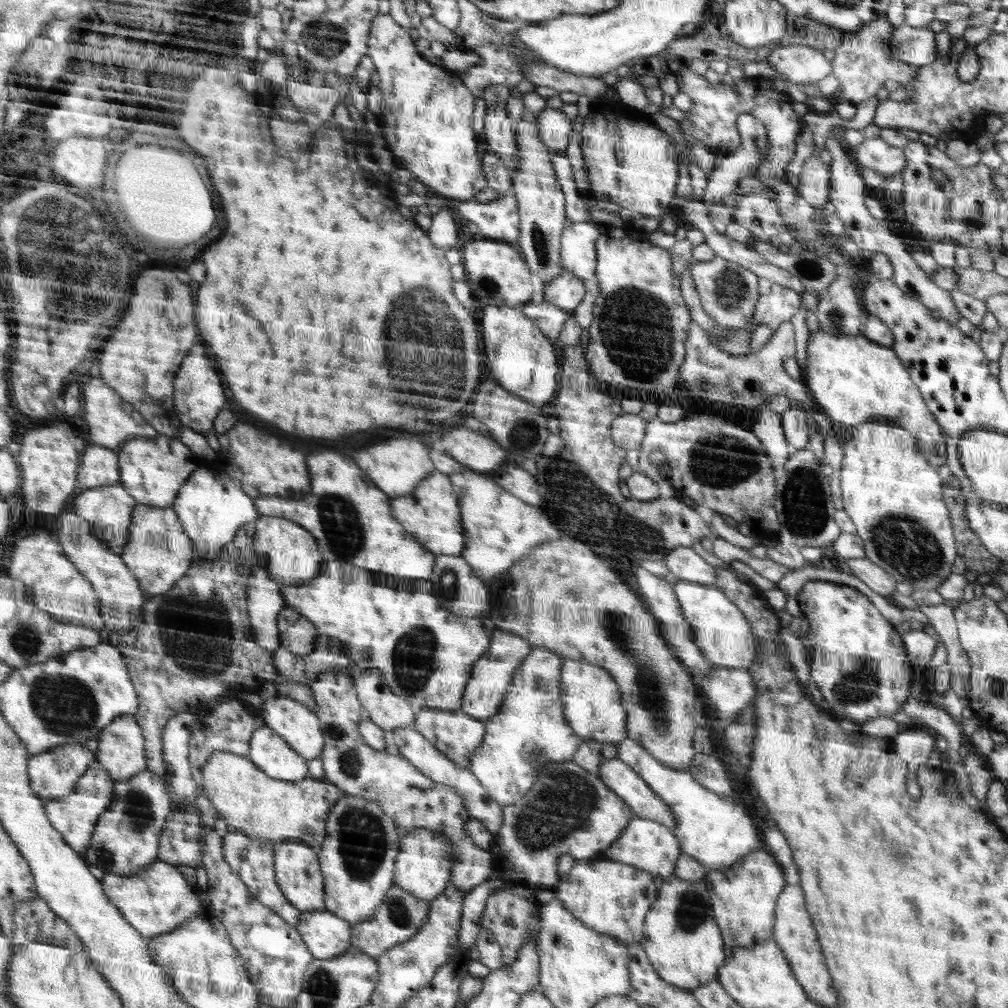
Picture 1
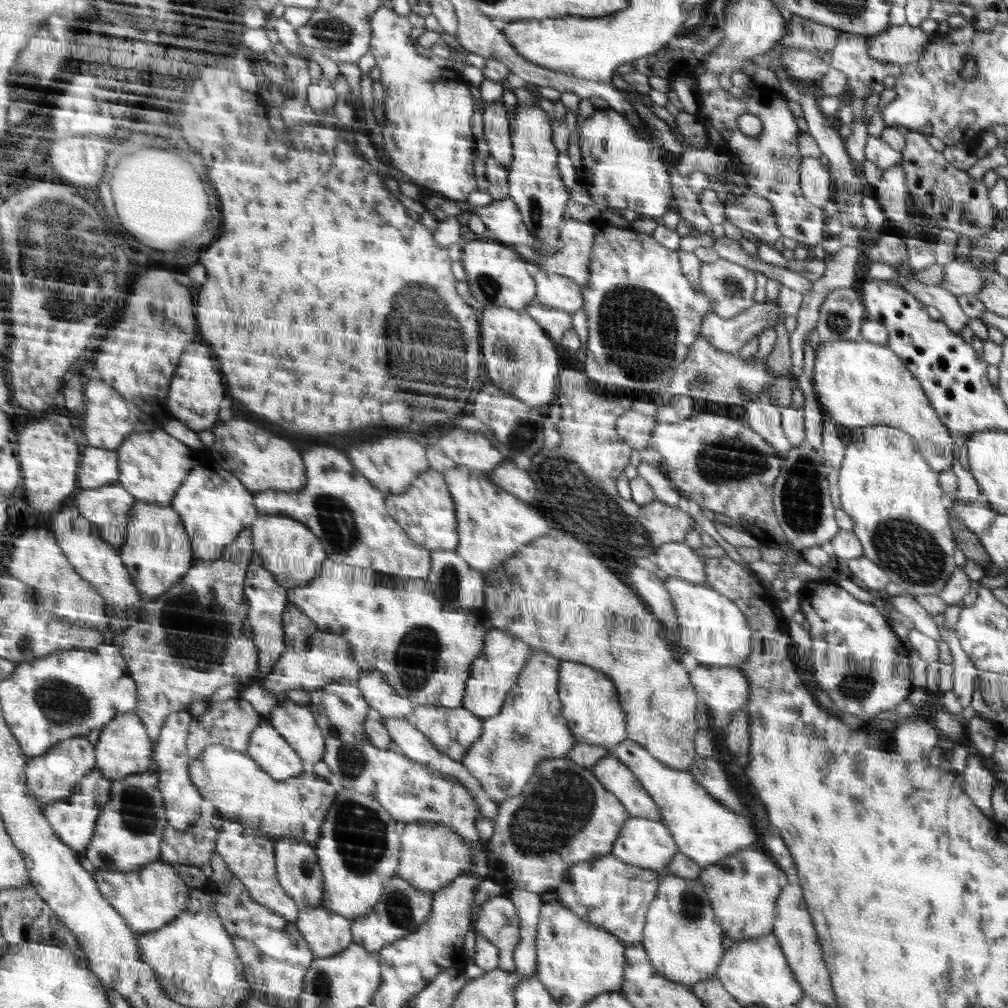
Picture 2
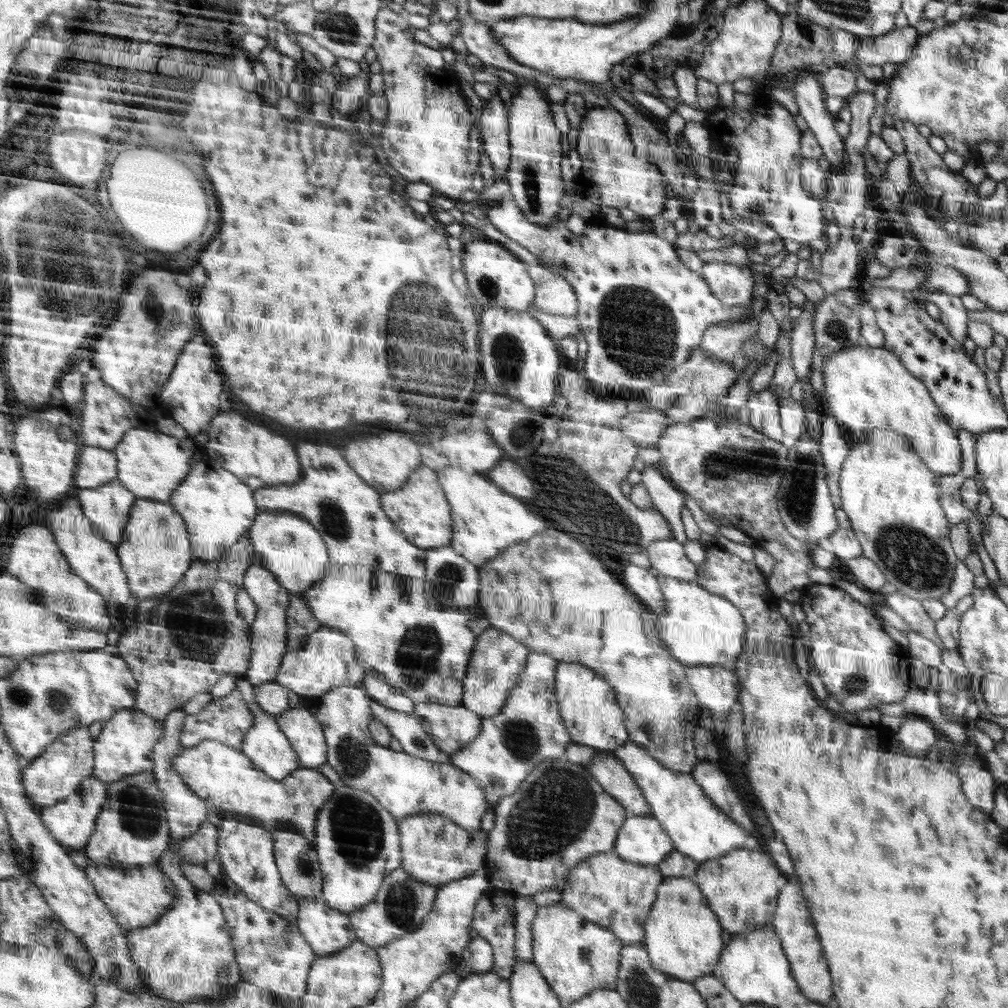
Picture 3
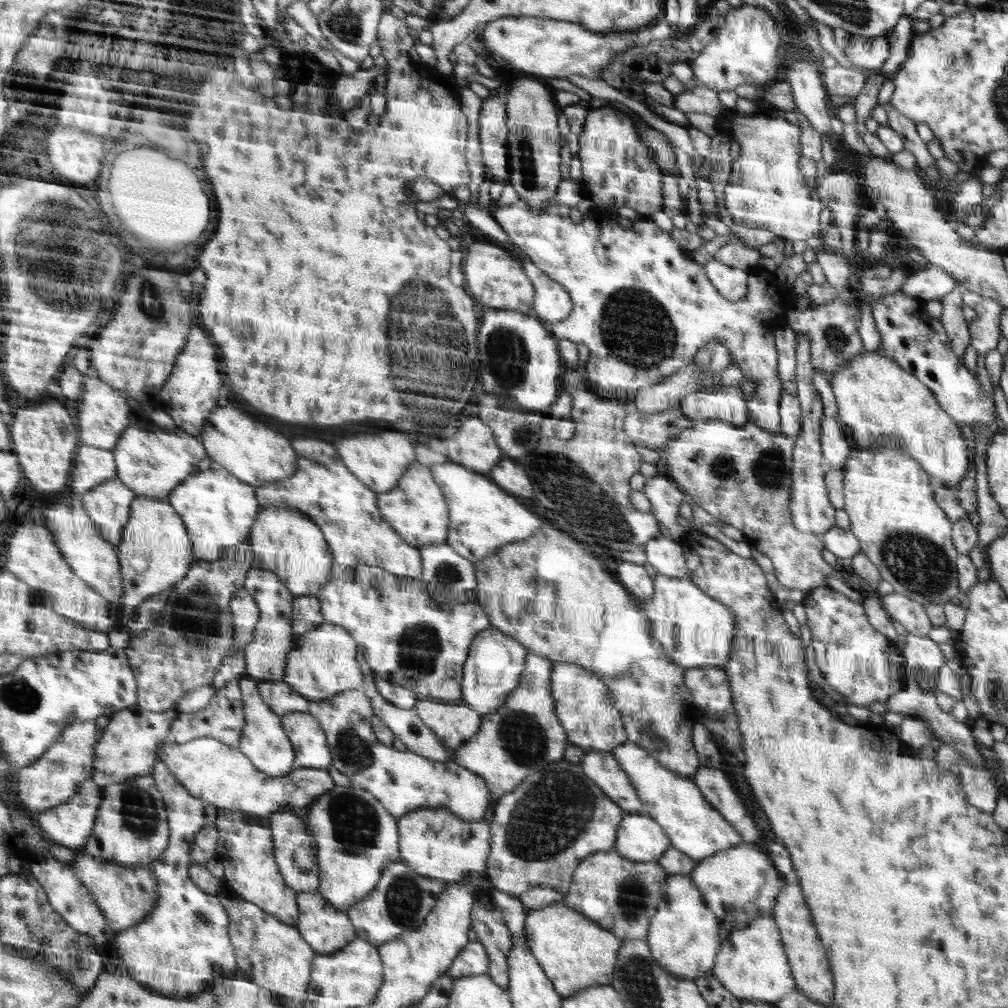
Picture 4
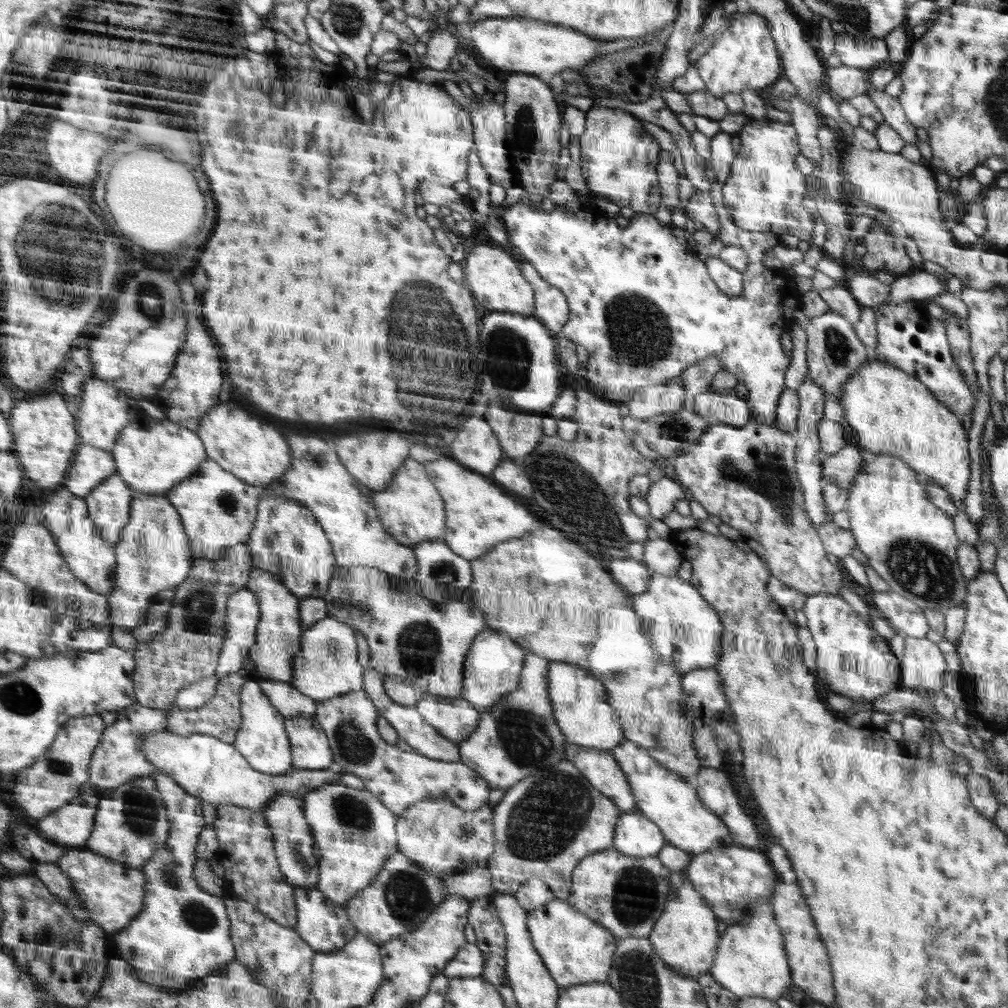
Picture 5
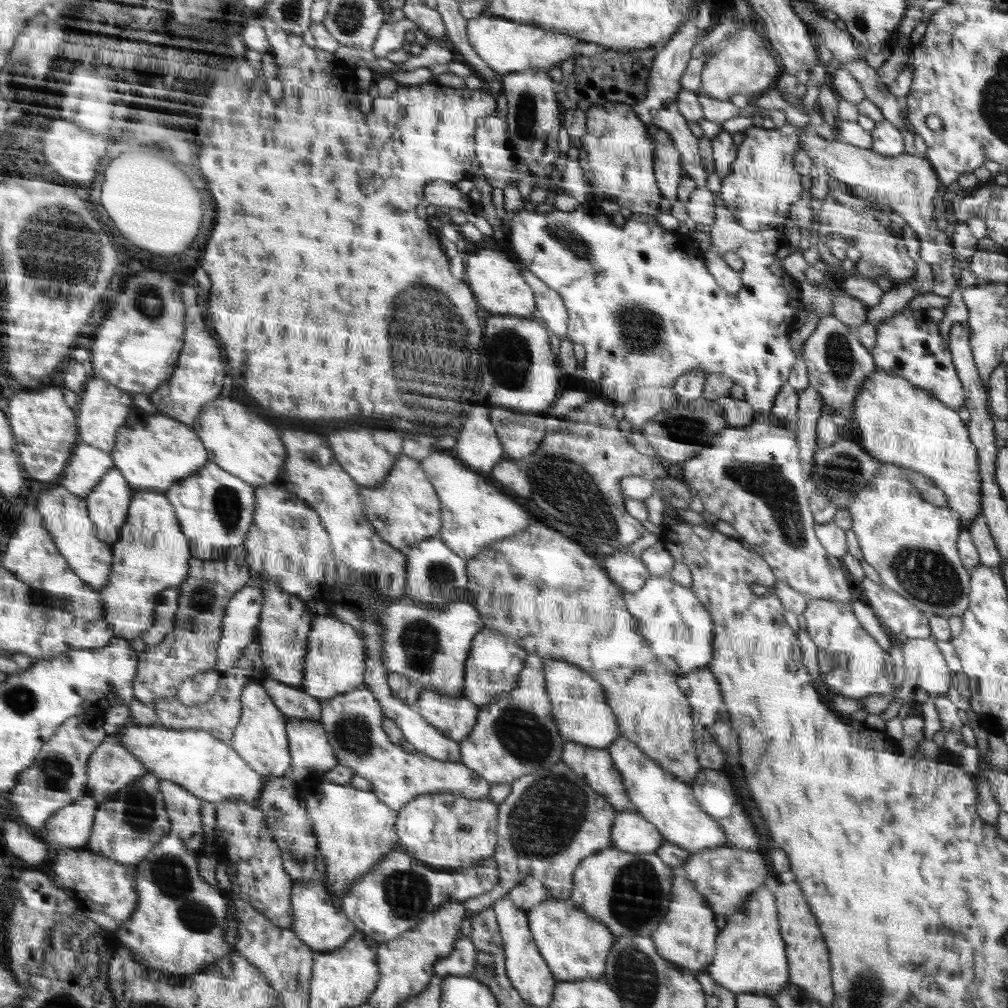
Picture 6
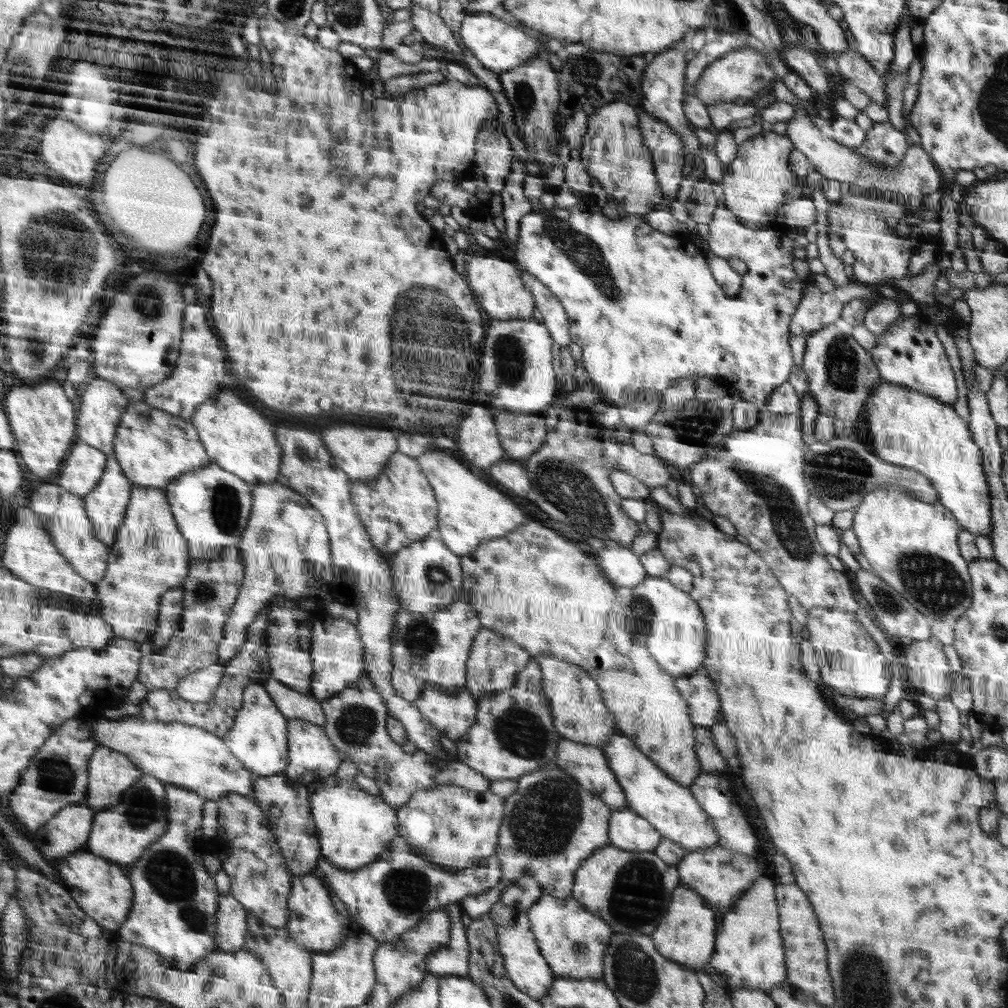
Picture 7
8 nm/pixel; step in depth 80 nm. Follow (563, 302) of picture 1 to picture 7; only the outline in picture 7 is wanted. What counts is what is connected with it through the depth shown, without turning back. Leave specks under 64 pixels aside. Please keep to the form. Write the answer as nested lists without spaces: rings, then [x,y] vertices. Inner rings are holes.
[[[524,271],[522,280],[524,280],[524,285],[532,292],[536,308],[540,309],[543,323],[547,325],[548,332],[551,332],[556,342],[562,347],[569,345],[571,332],[568,332],[569,320],[566,320],[563,304],[560,304],[555,293],[545,284],[542,284],[540,279],[532,276],[532,273]]]

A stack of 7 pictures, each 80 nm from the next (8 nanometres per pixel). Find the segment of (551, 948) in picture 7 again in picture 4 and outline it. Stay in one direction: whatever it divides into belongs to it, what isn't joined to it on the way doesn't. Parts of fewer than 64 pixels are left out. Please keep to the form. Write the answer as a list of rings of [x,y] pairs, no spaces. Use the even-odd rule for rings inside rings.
[[[562,900],[550,907],[530,910],[526,920],[526,936],[532,936],[532,952],[536,952],[539,964],[544,964],[544,973],[552,976],[555,989],[562,999],[597,985],[614,983],[623,940]]]

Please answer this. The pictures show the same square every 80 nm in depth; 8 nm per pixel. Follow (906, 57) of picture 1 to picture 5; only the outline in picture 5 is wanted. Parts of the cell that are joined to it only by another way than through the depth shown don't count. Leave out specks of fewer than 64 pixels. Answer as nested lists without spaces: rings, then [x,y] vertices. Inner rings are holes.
[[[834,33],[834,50],[847,65],[858,69],[874,69],[888,59],[888,48],[883,40],[864,43],[847,34]]]

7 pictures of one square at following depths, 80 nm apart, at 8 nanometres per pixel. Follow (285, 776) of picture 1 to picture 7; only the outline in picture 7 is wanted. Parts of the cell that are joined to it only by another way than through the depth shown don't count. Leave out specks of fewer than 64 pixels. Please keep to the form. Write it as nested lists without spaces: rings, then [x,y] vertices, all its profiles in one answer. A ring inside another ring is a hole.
[[[251,684],[243,692],[243,706],[235,724],[222,739],[254,776],[273,776],[284,773],[289,764],[287,744],[288,718],[279,711],[263,685]]]

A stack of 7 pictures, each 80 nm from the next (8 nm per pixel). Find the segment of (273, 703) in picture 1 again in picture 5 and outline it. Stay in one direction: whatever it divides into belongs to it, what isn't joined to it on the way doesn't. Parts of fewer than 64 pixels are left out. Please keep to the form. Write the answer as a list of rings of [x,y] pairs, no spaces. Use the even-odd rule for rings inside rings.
[[[314,716],[286,718],[294,763],[292,770],[322,771],[332,764],[333,752],[324,729]]]

